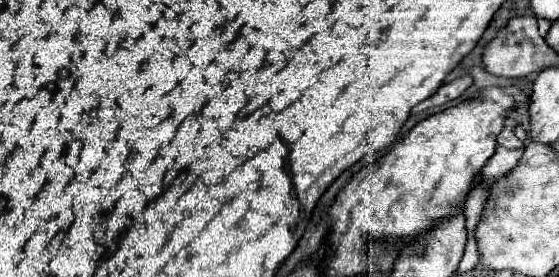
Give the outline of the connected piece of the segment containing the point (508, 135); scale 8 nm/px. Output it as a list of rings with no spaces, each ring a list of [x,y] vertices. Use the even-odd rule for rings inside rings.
[[[504,128],[500,134],[498,134],[498,144],[506,146],[506,148],[520,148],[522,142],[514,136],[514,132],[510,128]]]

